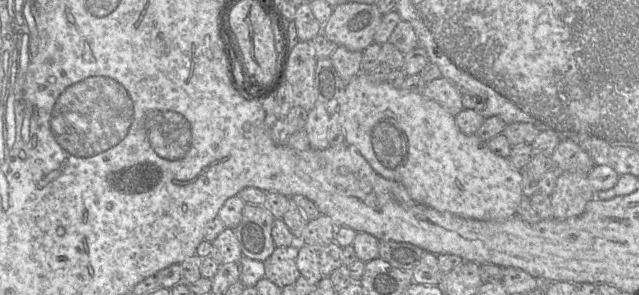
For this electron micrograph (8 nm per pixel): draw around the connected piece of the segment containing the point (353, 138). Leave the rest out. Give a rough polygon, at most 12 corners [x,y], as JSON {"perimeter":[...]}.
{"perimeter":[[346,82],[345,142],[416,202],[516,215],[521,171],[423,94]]}

